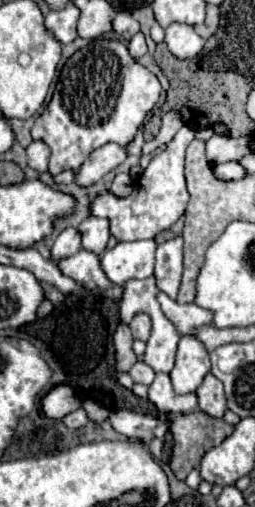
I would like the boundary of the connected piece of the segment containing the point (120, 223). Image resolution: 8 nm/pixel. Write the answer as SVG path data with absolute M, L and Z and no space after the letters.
M178 130L176 136L166 144L166 148L150 160L148 168L142 172L130 196L118 198L112 192L100 192L88 204L88 216L106 218L110 222L110 234L118 242L156 238L158 232L168 230L184 214L186 204L190 200L184 176L184 160L186 160L186 148L192 140L194 134L182 134L182 130Z

